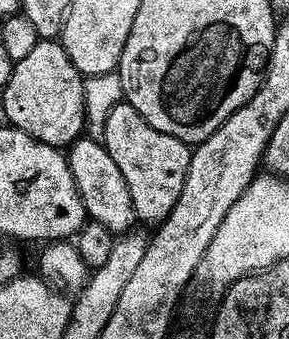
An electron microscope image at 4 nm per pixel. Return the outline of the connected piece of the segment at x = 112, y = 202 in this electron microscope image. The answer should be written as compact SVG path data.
M88 137L76 139L67 148L67 158L88 218L114 233L130 230L135 223L131 193L127 190L127 181L123 181L123 172L119 169L119 165L115 165L111 153L107 153L104 142Z

